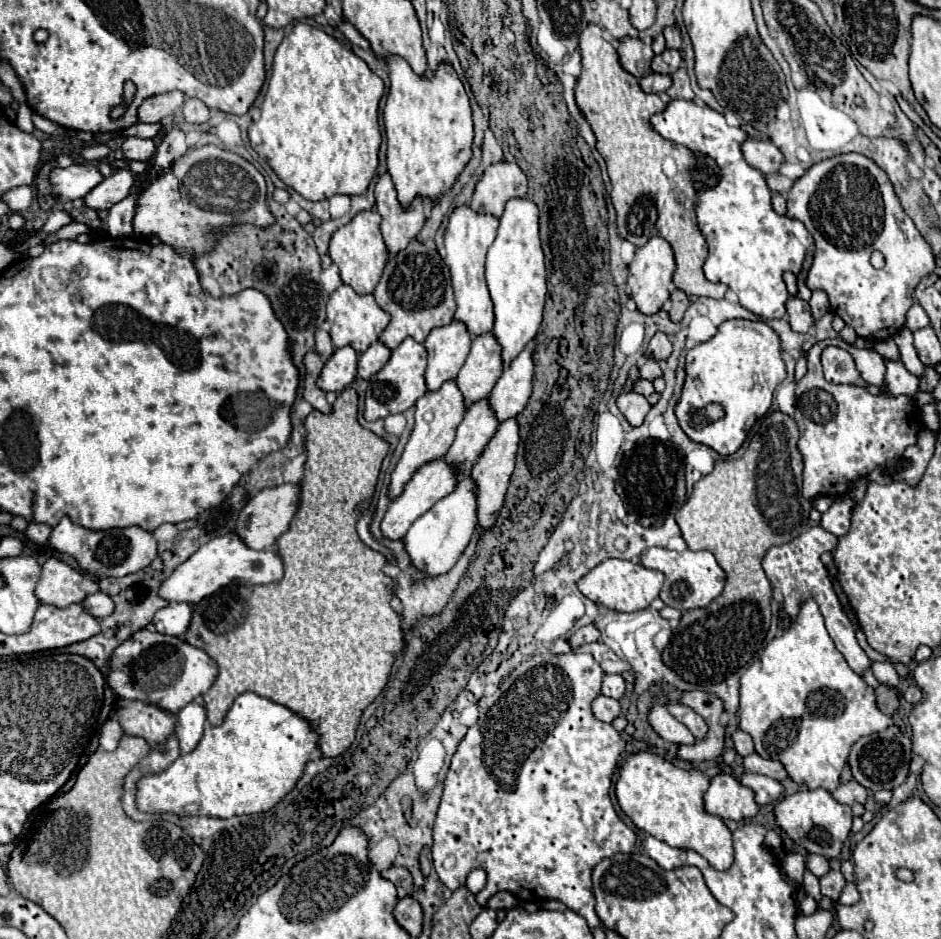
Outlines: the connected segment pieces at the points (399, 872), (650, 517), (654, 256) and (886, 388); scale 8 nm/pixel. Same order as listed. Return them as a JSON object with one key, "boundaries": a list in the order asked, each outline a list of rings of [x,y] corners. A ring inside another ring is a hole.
{"boundaries":[[[[389,867],[389,869],[381,871],[381,875],[383,875],[383,879],[387,879],[387,881],[391,881],[395,885],[399,899],[403,899],[403,897],[413,893],[413,879],[411,879],[411,873],[407,869]]],[[[645,439],[637,443],[633,451],[623,455],[617,469],[617,493],[643,527],[659,527],[669,513],[685,503],[685,459],[671,441]]],[[[651,237],[643,247],[635,251],[635,259],[629,265],[627,285],[631,289],[631,299],[635,301],[637,309],[643,315],[657,313],[663,307],[663,303],[669,299],[669,285],[671,285],[673,271],[675,271],[673,251],[671,251],[671,245],[663,237]]],[[[887,361],[887,373],[885,373],[885,385],[883,387],[873,387],[869,389],[873,395],[891,395],[891,397],[899,397],[899,395],[907,395],[913,397],[917,393],[919,387],[919,379],[915,379],[915,375],[911,375],[901,361]]]]}

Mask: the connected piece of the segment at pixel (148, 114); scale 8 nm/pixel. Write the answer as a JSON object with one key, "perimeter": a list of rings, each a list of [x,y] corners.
{"perimeter":[[[171,91],[171,93],[149,97],[141,103],[137,111],[137,121],[139,123],[159,123],[167,115],[173,115],[177,107],[183,105],[183,101],[185,101],[183,91]]]}

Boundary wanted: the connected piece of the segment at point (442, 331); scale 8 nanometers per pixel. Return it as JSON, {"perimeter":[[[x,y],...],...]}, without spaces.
{"perimeter":[[[453,321],[451,325],[433,329],[423,345],[427,349],[425,383],[429,391],[437,391],[445,381],[453,381],[463,367],[471,337],[463,323]]]}

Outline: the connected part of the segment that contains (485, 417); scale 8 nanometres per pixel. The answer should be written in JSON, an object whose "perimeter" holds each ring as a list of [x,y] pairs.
{"perimeter":[[[487,399],[467,409],[465,419],[457,427],[455,441],[445,455],[447,459],[451,459],[451,463],[463,463],[461,477],[467,477],[471,473],[475,459],[479,459],[479,455],[483,453],[483,447],[487,447],[495,431],[497,431],[497,419],[489,409]]]}

